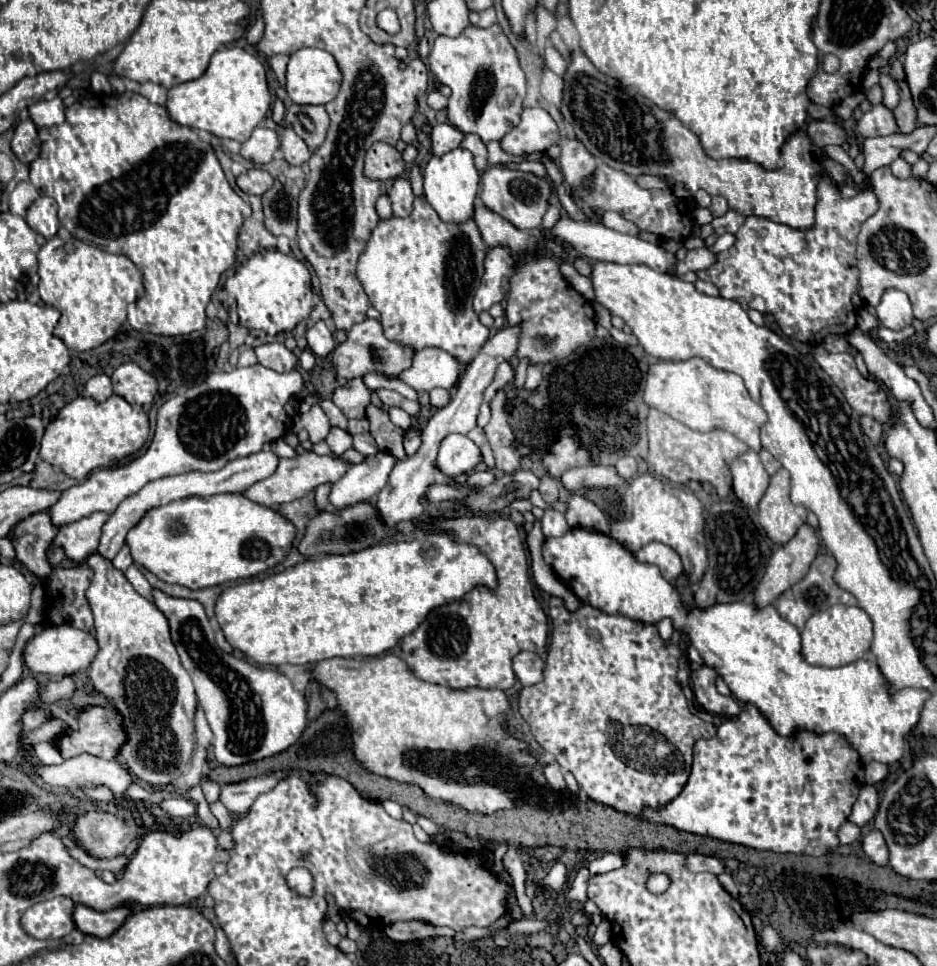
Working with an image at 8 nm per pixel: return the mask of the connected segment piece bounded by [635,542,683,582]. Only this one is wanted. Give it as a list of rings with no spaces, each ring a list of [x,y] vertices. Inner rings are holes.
[[[651,542],[651,544],[643,546],[641,550],[635,552],[635,556],[637,556],[639,562],[655,564],[661,570],[663,578],[669,580],[669,582],[675,580],[681,574],[681,570],[683,570],[679,554],[673,548],[661,544],[661,542]]]

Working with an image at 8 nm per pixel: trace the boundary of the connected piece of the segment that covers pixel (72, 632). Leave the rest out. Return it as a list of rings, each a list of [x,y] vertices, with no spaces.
[[[65,624],[65,626],[47,626],[47,628],[39,630],[27,642],[27,646],[23,650],[23,662],[35,674],[49,674],[49,676],[55,676],[55,678],[63,678],[63,676],[75,674],[77,670],[85,670],[91,664],[91,660],[95,658],[97,650],[99,650],[97,640],[89,632],[77,630],[69,624]]]

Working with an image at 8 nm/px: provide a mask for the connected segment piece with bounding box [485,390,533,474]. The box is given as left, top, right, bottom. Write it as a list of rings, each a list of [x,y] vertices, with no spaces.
[[[503,390],[497,392],[497,396],[491,402],[491,412],[493,418],[491,422],[485,426],[485,436],[495,452],[495,462],[497,462],[497,470],[505,472],[505,474],[513,474],[515,470],[521,468],[521,458],[529,456],[533,450],[521,442],[517,442],[515,430],[509,426],[507,418],[505,418],[505,410],[503,410]]]

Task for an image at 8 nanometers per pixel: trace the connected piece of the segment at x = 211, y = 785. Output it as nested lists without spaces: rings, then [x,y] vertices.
[[[201,780],[201,788],[203,788],[203,794],[207,798],[209,804],[217,802],[219,800],[219,794],[221,794],[221,786],[215,784],[215,782],[209,782],[209,780]]]

